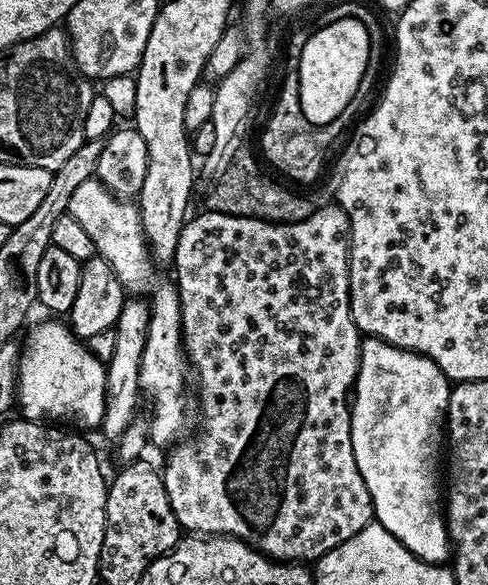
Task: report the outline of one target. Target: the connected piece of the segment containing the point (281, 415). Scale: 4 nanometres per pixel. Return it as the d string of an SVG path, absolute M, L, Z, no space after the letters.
M335 203L313 208L311 215L301 221L264 221L261 217L203 212L185 221L174 262L174 284L180 294L180 335L187 364L196 368L196 381L200 384L200 430L189 441L181 440L167 450L168 462L162 465L166 495L181 530L189 534L237 537L273 561L315 563L374 521L370 491L366 491L352 446L350 394L360 366L362 334L350 311L348 216Z

